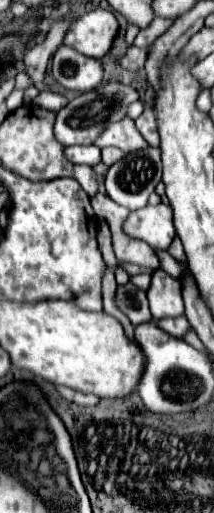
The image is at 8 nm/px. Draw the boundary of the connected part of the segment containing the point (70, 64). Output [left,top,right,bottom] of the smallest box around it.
[52,46,102,92]

